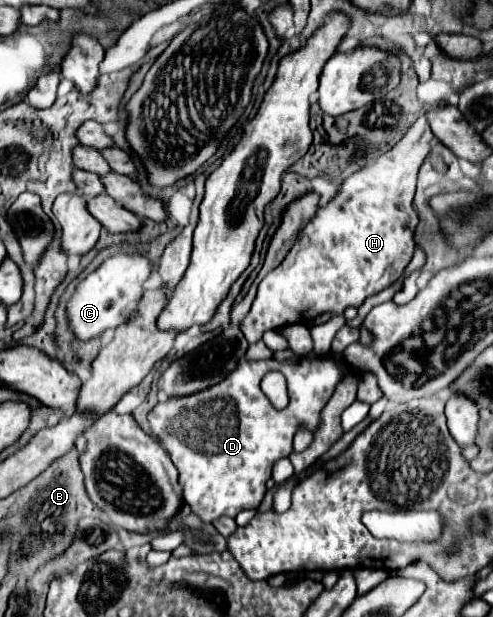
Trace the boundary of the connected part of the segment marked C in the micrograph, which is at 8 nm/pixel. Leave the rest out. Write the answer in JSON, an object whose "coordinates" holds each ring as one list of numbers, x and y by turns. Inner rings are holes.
{"coordinates":[[133,250,109,256,95,272,81,280,67,300,67,322,73,340,89,342,91,338,99,338,103,332,115,330,137,316,137,304,145,292,143,284,149,280,153,270,155,264,139,250]]}

